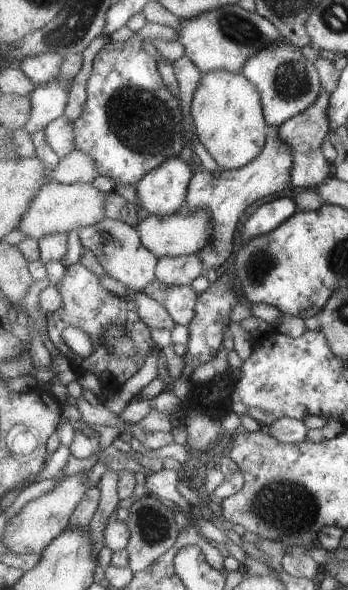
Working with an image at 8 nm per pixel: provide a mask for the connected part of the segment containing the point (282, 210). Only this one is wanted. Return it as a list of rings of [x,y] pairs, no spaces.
[[[278,197],[260,206],[246,221],[241,237],[241,243],[247,245],[258,235],[267,235],[275,231],[282,223],[298,213],[298,205],[294,197]]]

